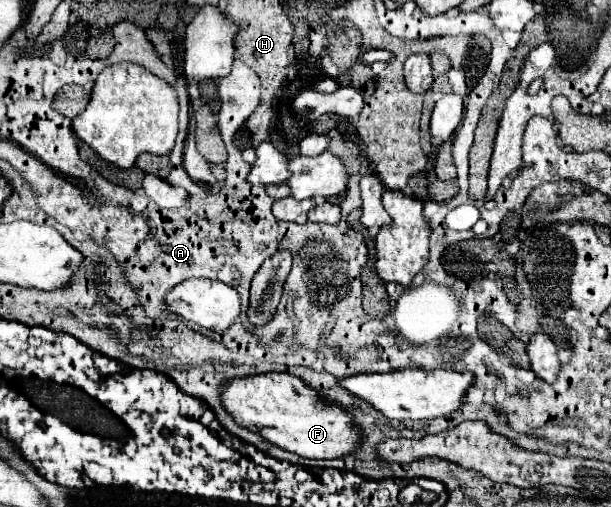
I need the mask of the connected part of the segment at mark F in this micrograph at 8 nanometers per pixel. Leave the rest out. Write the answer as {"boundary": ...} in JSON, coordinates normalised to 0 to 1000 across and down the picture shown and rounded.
{"boundary":[[[421,738],[372,753],[362,777],[368,809],[401,844],[424,852],[450,880],[499,903],[558,903],[591,884],[594,848],[578,817],[555,797],[532,793],[525,777],[476,738]]]}

